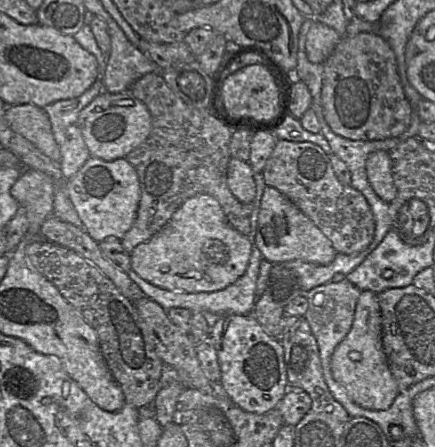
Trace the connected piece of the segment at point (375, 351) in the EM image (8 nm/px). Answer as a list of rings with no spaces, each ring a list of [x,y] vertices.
[[[370,290],[361,291],[349,333],[335,348],[331,372],[352,400],[368,410],[386,410],[398,394],[398,386],[389,368],[383,349],[382,313],[378,296]]]

